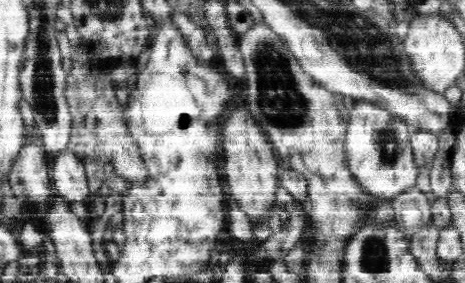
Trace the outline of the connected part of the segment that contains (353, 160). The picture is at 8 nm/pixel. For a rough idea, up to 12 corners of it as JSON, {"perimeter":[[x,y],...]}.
{"perimeter":[[356,101],[343,157],[362,193],[392,202],[417,183],[410,130]]}

